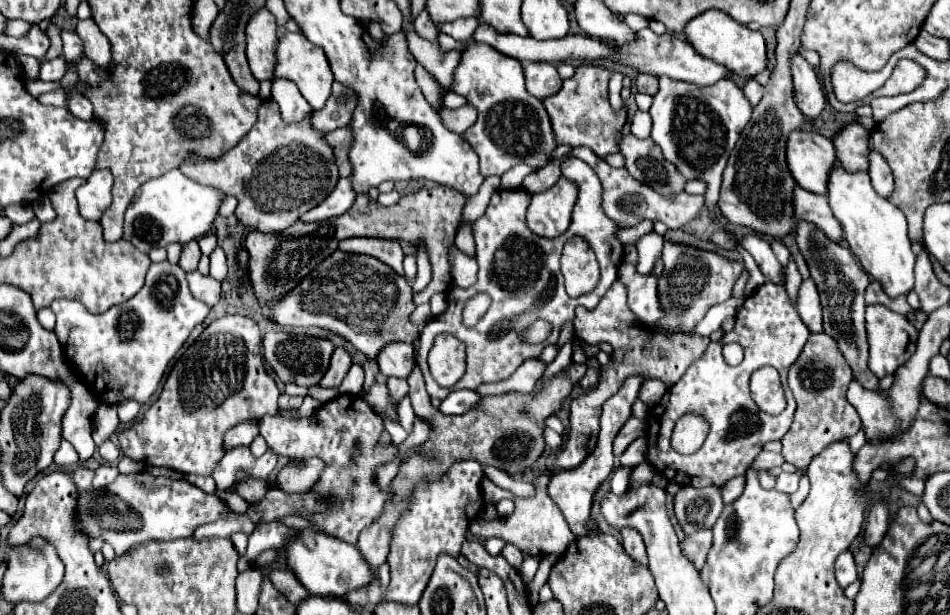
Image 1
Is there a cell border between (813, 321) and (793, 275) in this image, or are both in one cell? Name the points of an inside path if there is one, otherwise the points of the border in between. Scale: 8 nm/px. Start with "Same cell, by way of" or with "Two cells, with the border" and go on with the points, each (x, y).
Two cells, with the border (796, 306), (798, 290), (801, 286), (801, 283), (804, 280)

